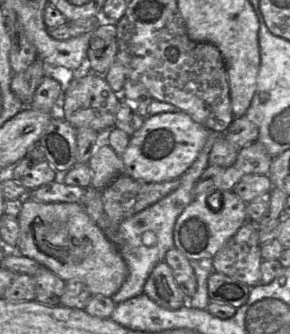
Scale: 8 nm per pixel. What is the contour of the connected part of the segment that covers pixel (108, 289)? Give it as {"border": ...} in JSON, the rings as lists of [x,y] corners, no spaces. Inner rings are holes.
{"border":[[[27,195],[22,200],[22,209],[17,217],[19,239],[16,252],[36,260],[65,282],[83,282],[92,295],[112,297],[119,291],[128,276],[126,262],[118,247],[105,236],[81,204],[66,202],[42,203],[28,198]]]}

